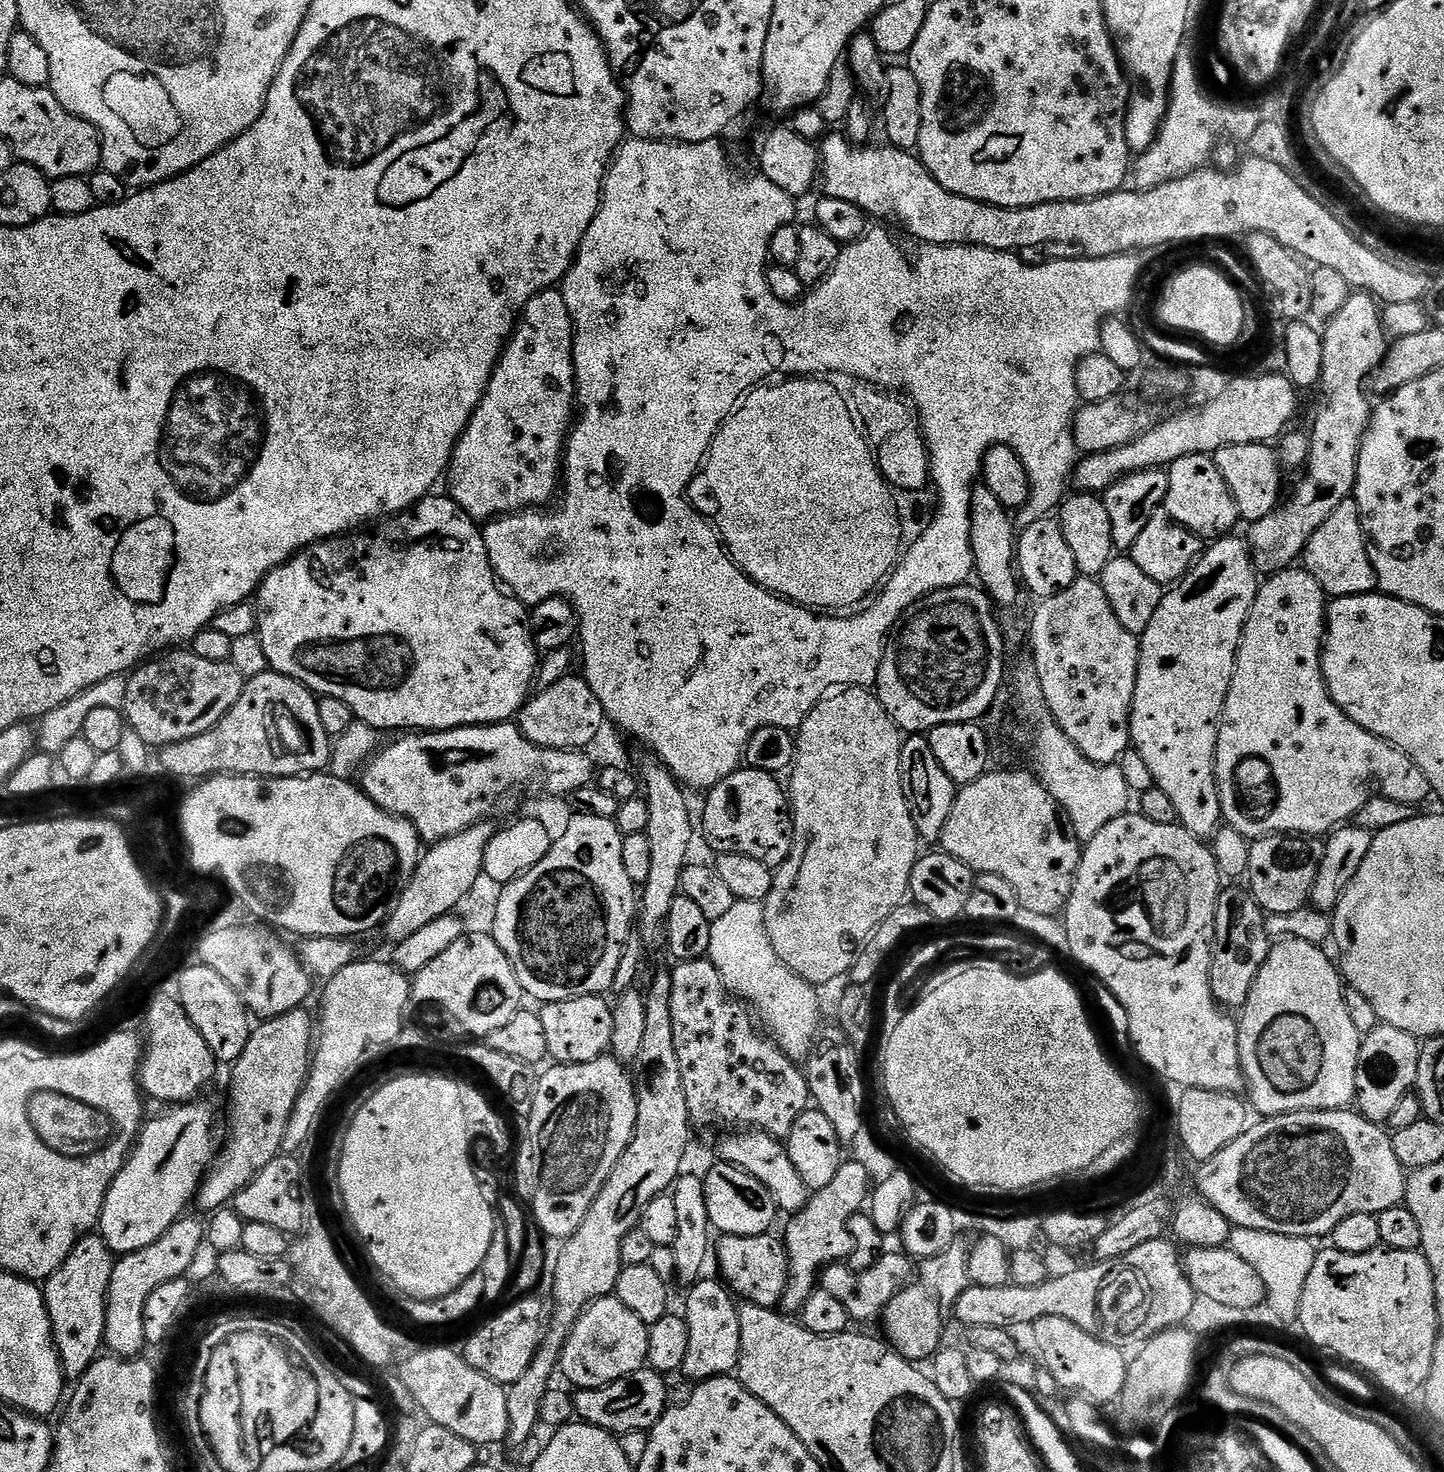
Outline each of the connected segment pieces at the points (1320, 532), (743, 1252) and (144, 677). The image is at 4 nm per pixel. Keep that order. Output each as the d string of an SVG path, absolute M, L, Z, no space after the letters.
M1355 499L1344 500L1342 506L1338 506L1338 510L1334 510L1334 514L1330 514L1330 518L1326 518L1318 530L1314 530L1302 553L1302 564L1329 597L1366 596L1377 591L1370 541L1364 535Z
M725 1236L714 1244L714 1260L720 1263L719 1275L723 1283L741 1301L757 1304L763 1308L775 1309L780 1303L788 1281L788 1251L784 1249L783 1239L762 1236Z
M172 650L159 658L149 659L141 663L127 679L126 700L122 709L124 719L152 750L206 734L216 724L222 722L238 702L246 681L231 662L209 662L207 658L198 658L198 654L191 650Z

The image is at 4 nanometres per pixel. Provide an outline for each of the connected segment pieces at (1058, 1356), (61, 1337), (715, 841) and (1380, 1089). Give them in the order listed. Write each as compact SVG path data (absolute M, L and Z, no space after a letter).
M1042 1317L1031 1325L1030 1332L1036 1339L1043 1367L1048 1368L1060 1383L1065 1393L1075 1394L1079 1399L1088 1400L1097 1406L1115 1405L1123 1394L1126 1383L1129 1357L1119 1348L1110 1346L1104 1340L1094 1338L1074 1326L1074 1322L1060 1317Z
M89 1234L77 1242L74 1250L70 1250L70 1258L62 1262L60 1269L43 1281L45 1306L53 1326L53 1342L69 1381L79 1380L105 1347L108 1291L115 1265L114 1253L104 1237Z
M741 766L722 782L707 789L708 801L704 804L704 836L716 854L742 854L750 858L758 858L758 862L767 864L773 870L788 861L794 839L792 809L785 785L783 788L776 780L779 779L771 772Z
M1381 1023L1361 1039L1356 1075L1356 1100L1360 1115L1375 1124L1387 1125L1390 1114L1394 1114L1394 1106L1398 1106L1398 1102L1402 1102L1402 1098L1416 1087L1421 1047L1417 1037L1386 1023Z

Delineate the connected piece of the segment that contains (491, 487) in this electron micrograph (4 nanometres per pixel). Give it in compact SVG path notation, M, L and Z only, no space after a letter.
M545 288L526 305L516 331L508 337L484 397L472 412L470 422L452 452L450 475L447 477L451 500L473 520L487 522L537 506L548 506L555 496L557 499L562 484L564 449L578 404L573 331L572 315L563 291Z

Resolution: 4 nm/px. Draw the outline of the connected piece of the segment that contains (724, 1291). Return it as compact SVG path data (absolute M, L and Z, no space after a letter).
M701 1278L687 1289L688 1301L682 1309L682 1315L688 1321L690 1346L680 1372L691 1382L735 1373L740 1363L740 1308L733 1293L719 1279L708 1279Z

